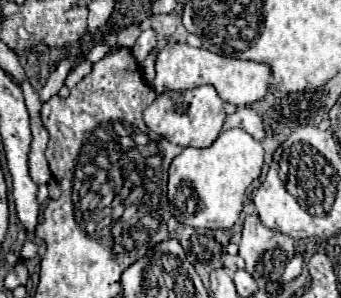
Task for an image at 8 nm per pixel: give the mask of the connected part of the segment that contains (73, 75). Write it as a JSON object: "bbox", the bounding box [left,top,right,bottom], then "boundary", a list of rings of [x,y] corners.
{"bbox":[64,60,92,89],"boundary":[[[88,60],[82,61],[65,79],[64,85],[72,89],[86,74],[90,73],[92,63]]]}

